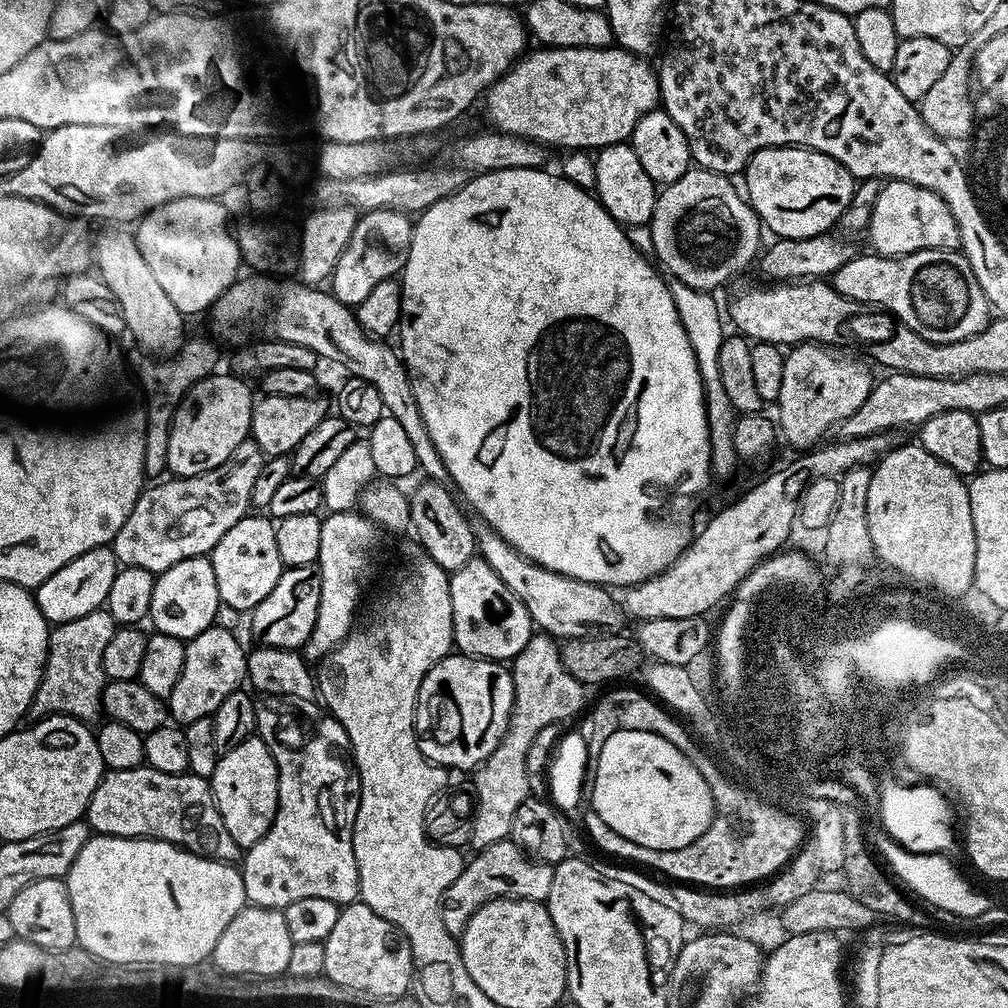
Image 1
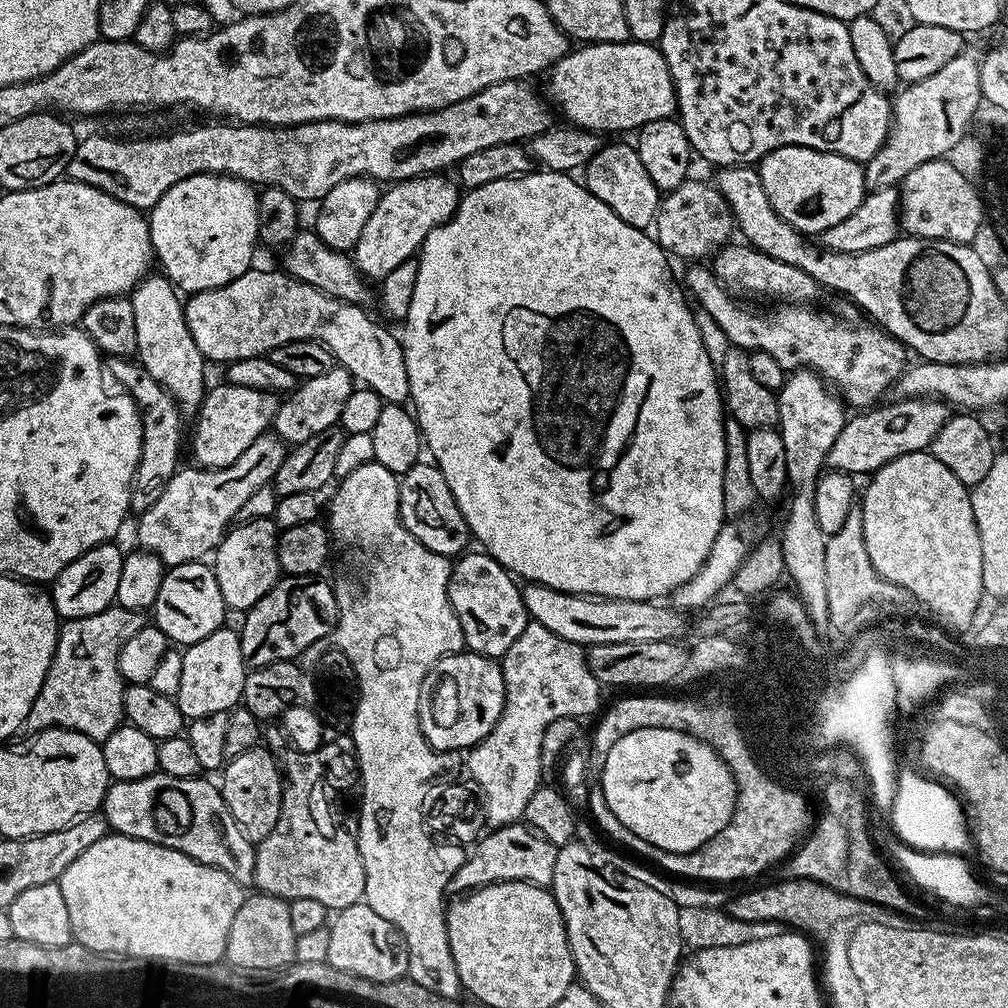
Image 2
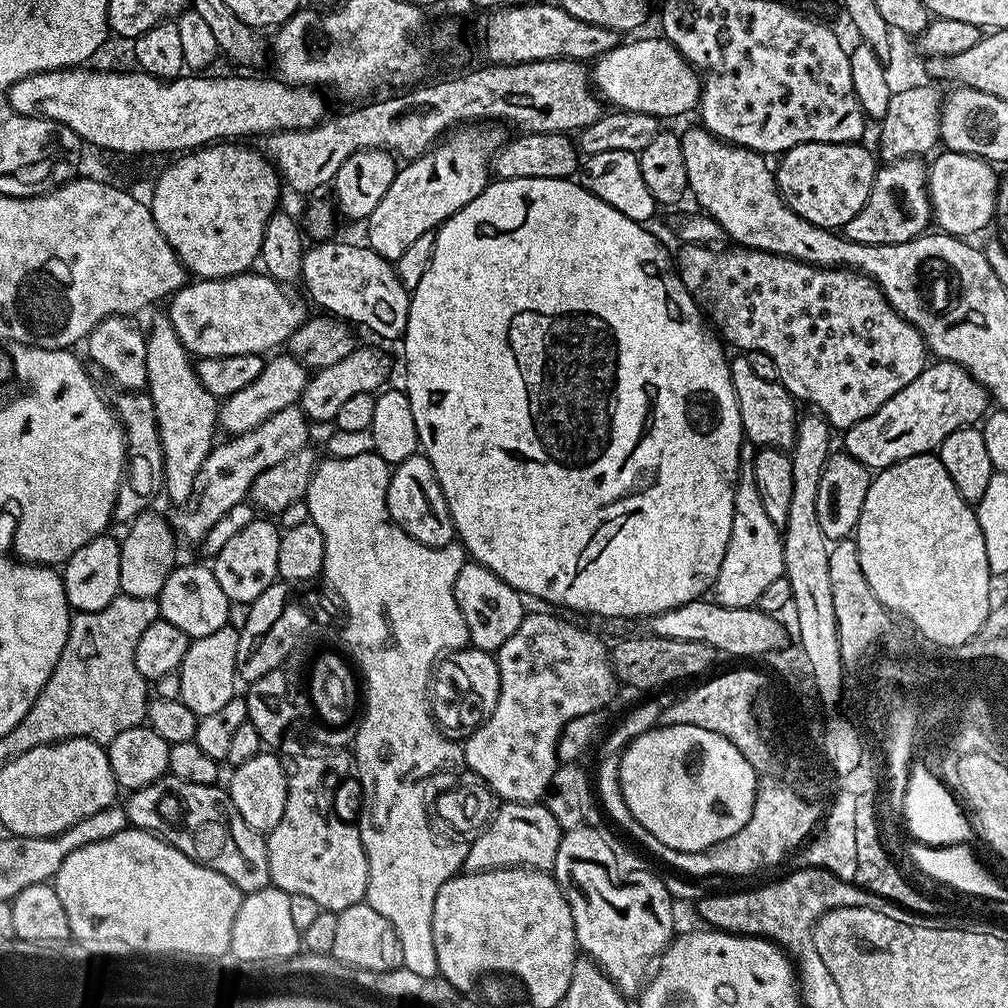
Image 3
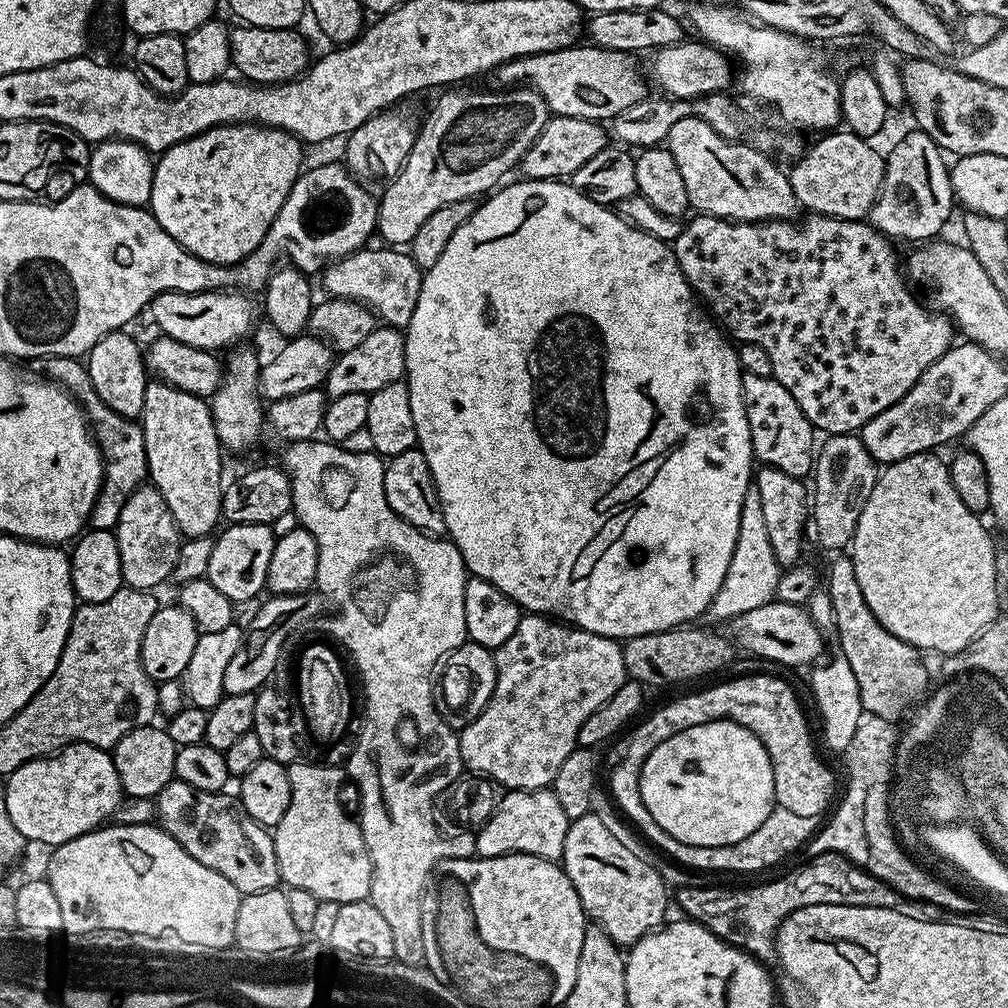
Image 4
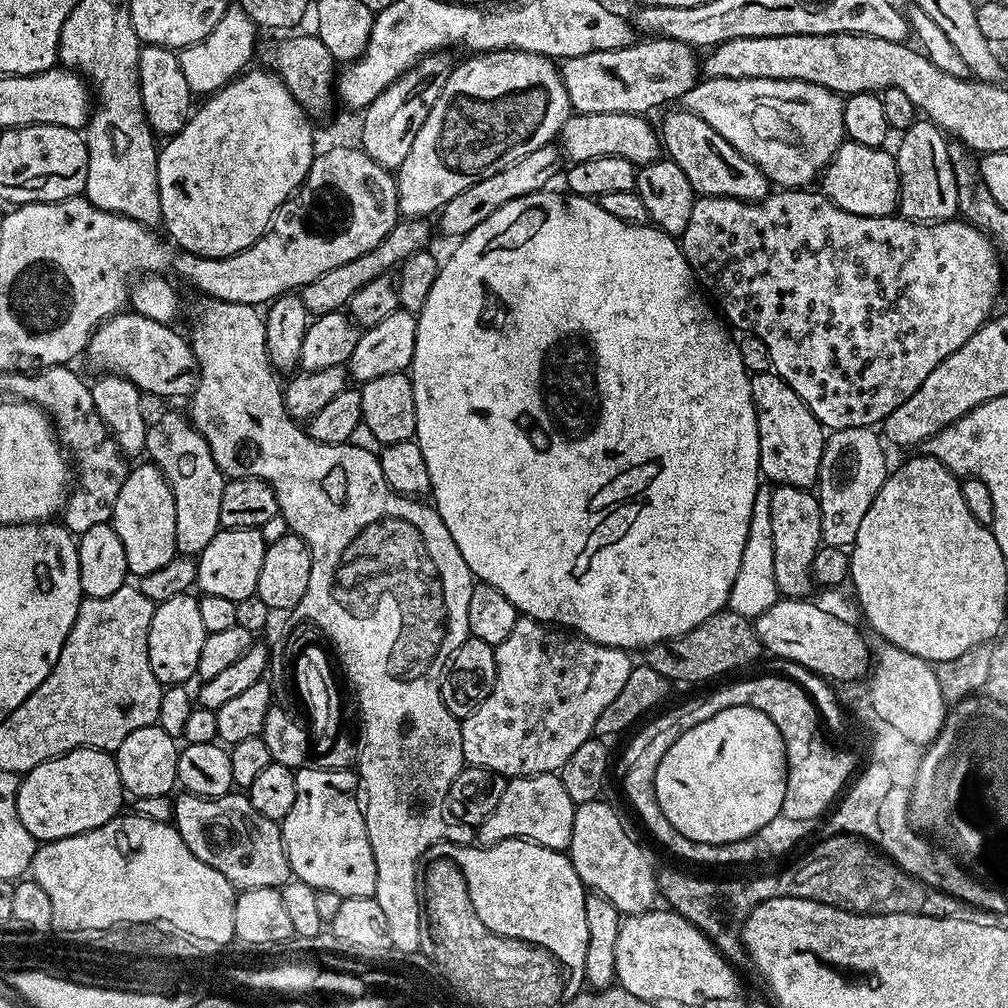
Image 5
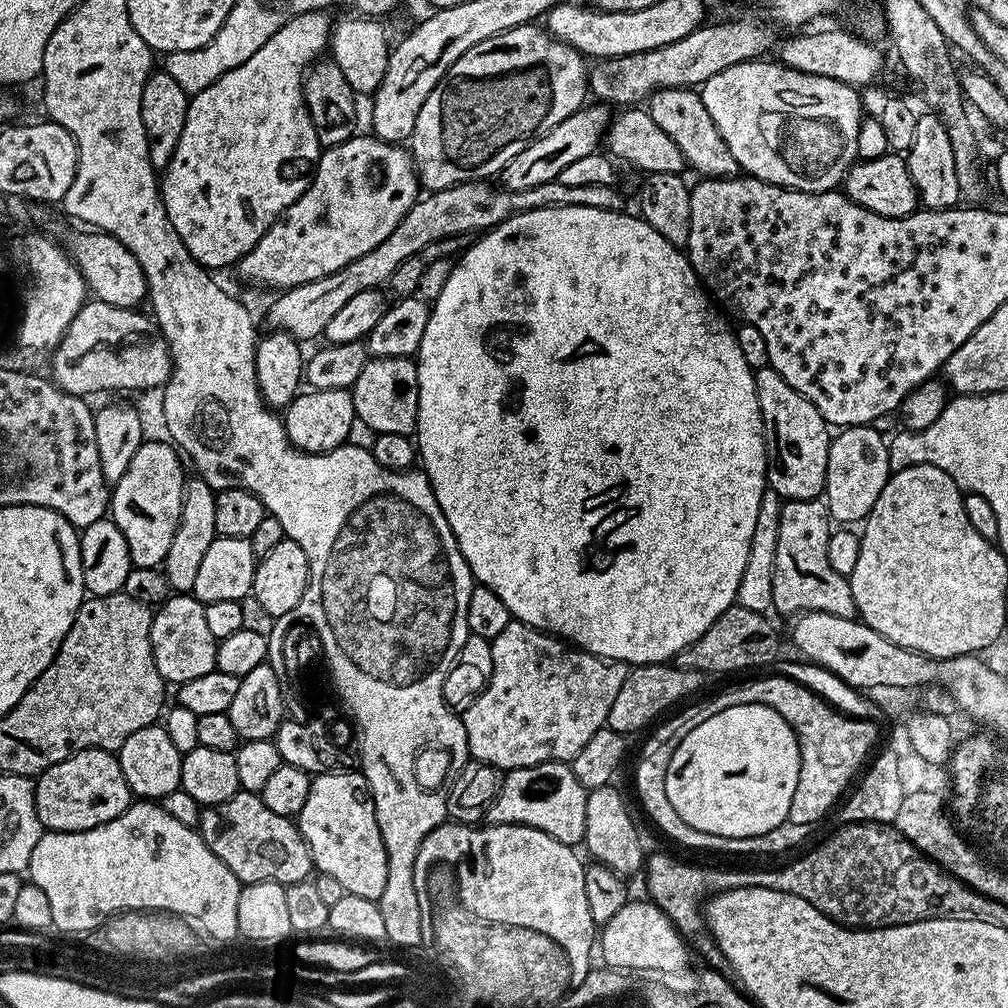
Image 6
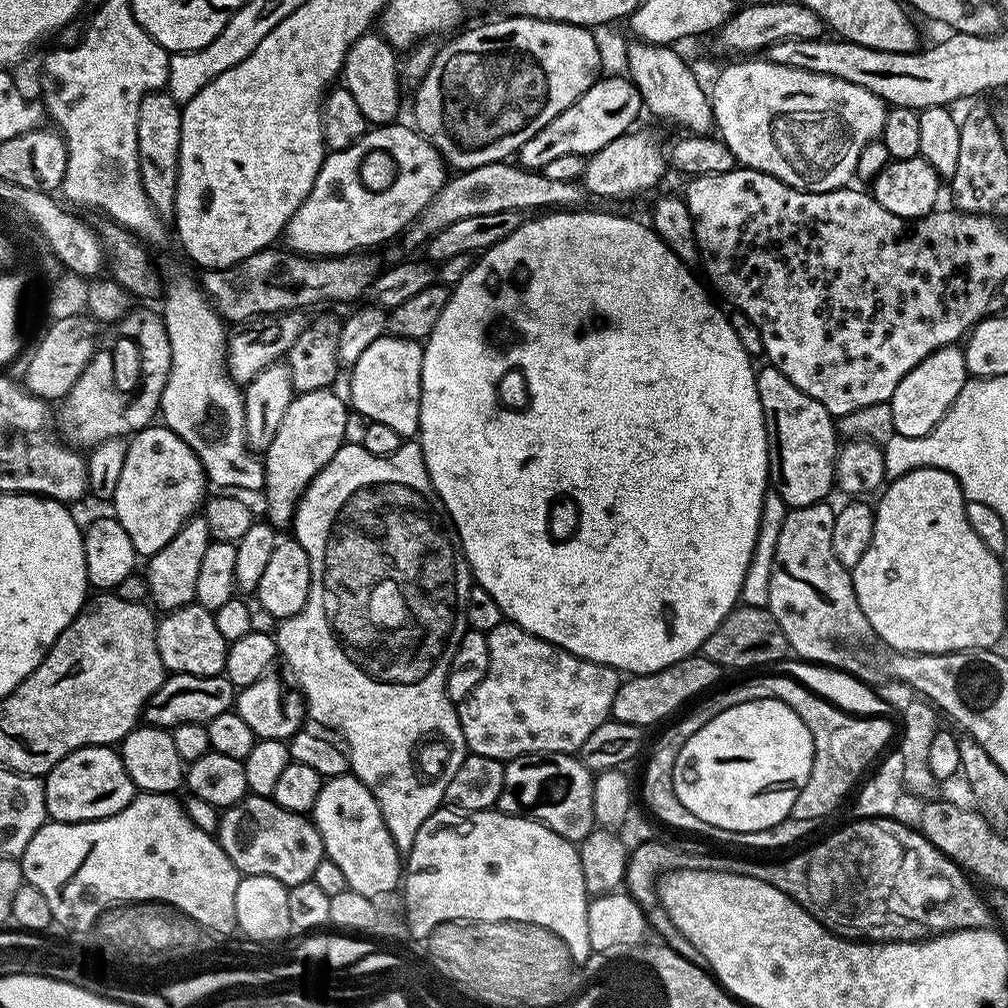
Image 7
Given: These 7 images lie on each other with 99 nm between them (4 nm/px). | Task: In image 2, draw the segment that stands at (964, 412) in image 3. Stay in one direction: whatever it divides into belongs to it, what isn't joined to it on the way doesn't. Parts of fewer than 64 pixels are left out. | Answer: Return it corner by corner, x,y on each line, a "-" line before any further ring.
896,398
893,404
881,403
871,410
861,411
853,418
845,419
842,434
830,446
827,467
833,472
865,472
871,474
886,466
894,458
923,452
942,430
950,415
949,405
942,400
927,398

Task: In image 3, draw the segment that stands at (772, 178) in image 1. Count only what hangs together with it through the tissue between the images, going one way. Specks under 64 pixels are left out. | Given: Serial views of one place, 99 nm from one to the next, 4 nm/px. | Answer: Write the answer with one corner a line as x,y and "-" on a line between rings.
857,142
855,144
799,144
794,146
788,152
783,153
779,157
780,165
775,165
774,171
776,173
776,184
780,187
780,196
790,206
790,210
794,210
794,214
798,214
802,218
806,218
806,222
816,224
820,228
827,228
829,230
840,230
843,229
844,224
850,222
852,218
863,208
863,204
866,203
867,199
870,198
871,187
874,186
874,180
876,171
878,169
878,160
868,148
863,148
863,143

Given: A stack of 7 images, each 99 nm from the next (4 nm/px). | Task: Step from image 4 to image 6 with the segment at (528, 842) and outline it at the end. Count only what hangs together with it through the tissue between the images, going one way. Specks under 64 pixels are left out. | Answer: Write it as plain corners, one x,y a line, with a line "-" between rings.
547,760
538,766
509,768
504,772
502,790
490,806
488,824
525,824
558,838
563,844
579,845
586,830
586,798
588,792
574,778
571,763

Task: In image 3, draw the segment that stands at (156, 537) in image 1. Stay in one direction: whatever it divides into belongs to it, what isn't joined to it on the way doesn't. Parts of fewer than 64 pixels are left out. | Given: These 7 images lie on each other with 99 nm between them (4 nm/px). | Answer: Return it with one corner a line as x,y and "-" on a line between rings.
293,406
278,410
278,414
270,414
270,418
266,418
266,422
262,422
252,432
243,432
240,436
225,439
225,444
217,443
202,464
198,481
199,495
187,506
176,510
172,520
170,516
171,527
177,533
180,531
188,540
203,541
210,526
214,526
214,522
218,522
218,518
222,518
222,514
226,514
230,506
245,503
246,497
251,493
254,478
258,478
262,470
282,462
282,458
290,458
290,454
298,450
309,447
308,427
308,417
299,406

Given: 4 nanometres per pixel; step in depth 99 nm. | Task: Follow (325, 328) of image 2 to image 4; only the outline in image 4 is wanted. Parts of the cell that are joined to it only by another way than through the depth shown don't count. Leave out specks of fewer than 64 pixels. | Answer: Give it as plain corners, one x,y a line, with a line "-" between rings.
225,290
223,292
163,292
152,299
150,313
152,320
160,327
163,335
174,338
178,342
186,342
186,346
198,346
209,350
221,350
227,344
236,346
252,328
252,323
258,316
258,308
252,305
253,297
239,290

